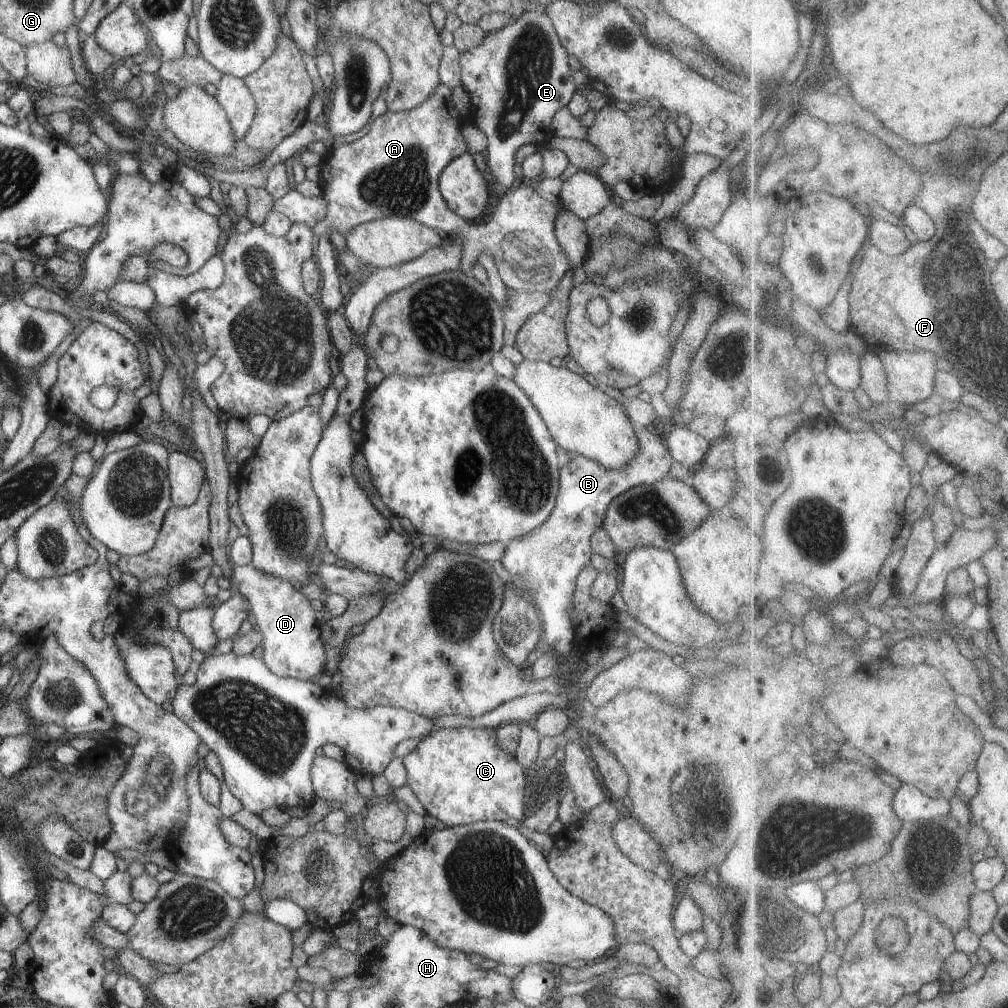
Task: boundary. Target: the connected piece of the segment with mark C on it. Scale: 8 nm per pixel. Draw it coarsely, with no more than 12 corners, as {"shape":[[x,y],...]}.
{"shape":[[497,730],[429,732],[407,785],[447,827],[524,820],[532,784]]}

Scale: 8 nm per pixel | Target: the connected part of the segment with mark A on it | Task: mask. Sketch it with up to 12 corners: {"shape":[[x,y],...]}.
{"shape":[[443,83],[327,152],[316,237],[399,216],[490,255],[512,291],[572,270],[561,208],[519,181],[488,222],[439,189],[467,152]]}

